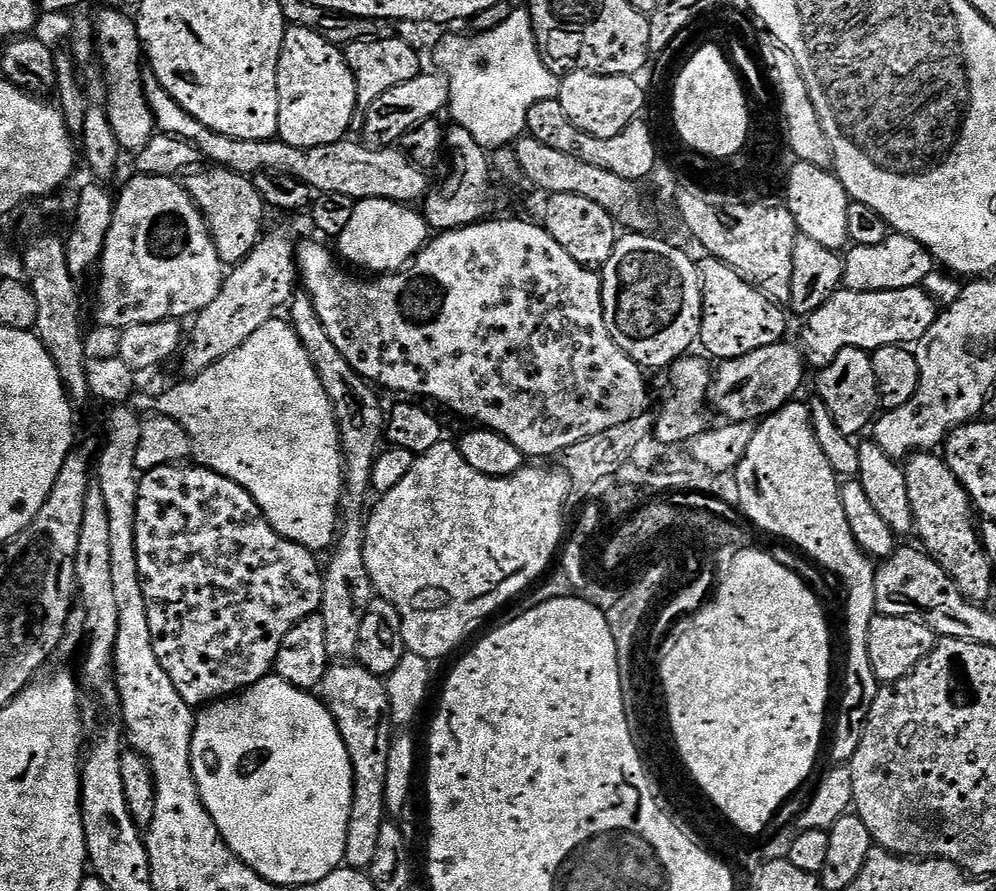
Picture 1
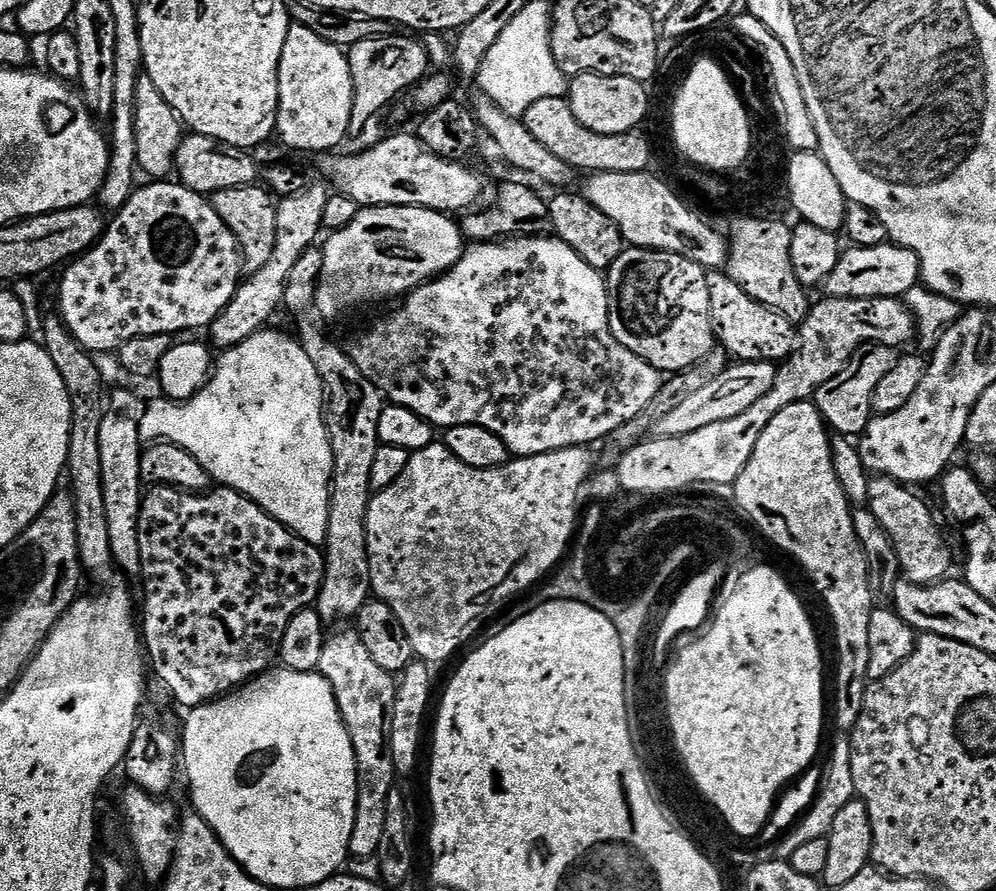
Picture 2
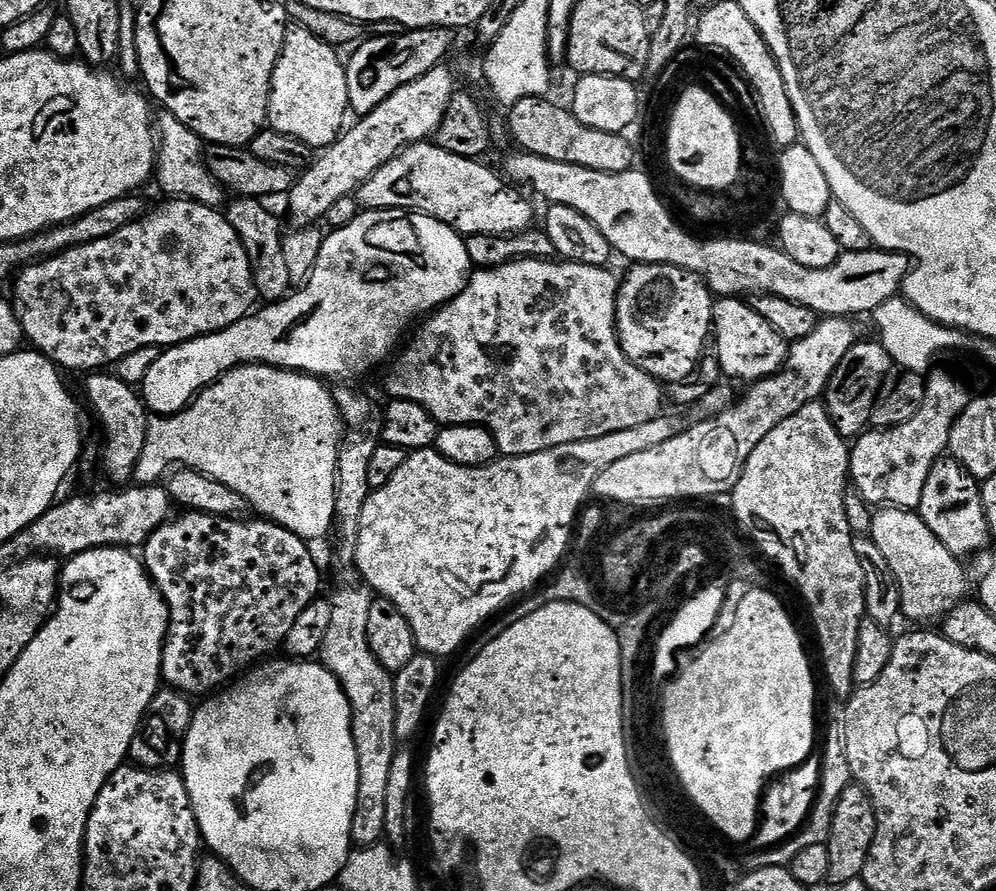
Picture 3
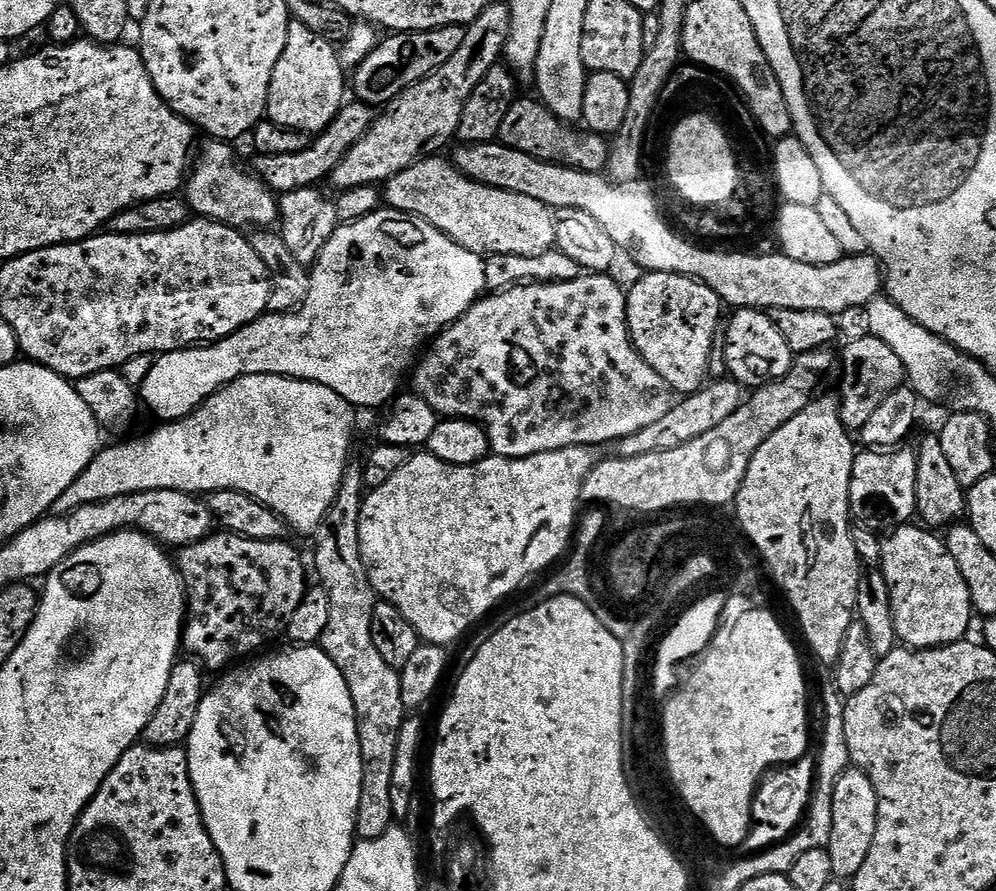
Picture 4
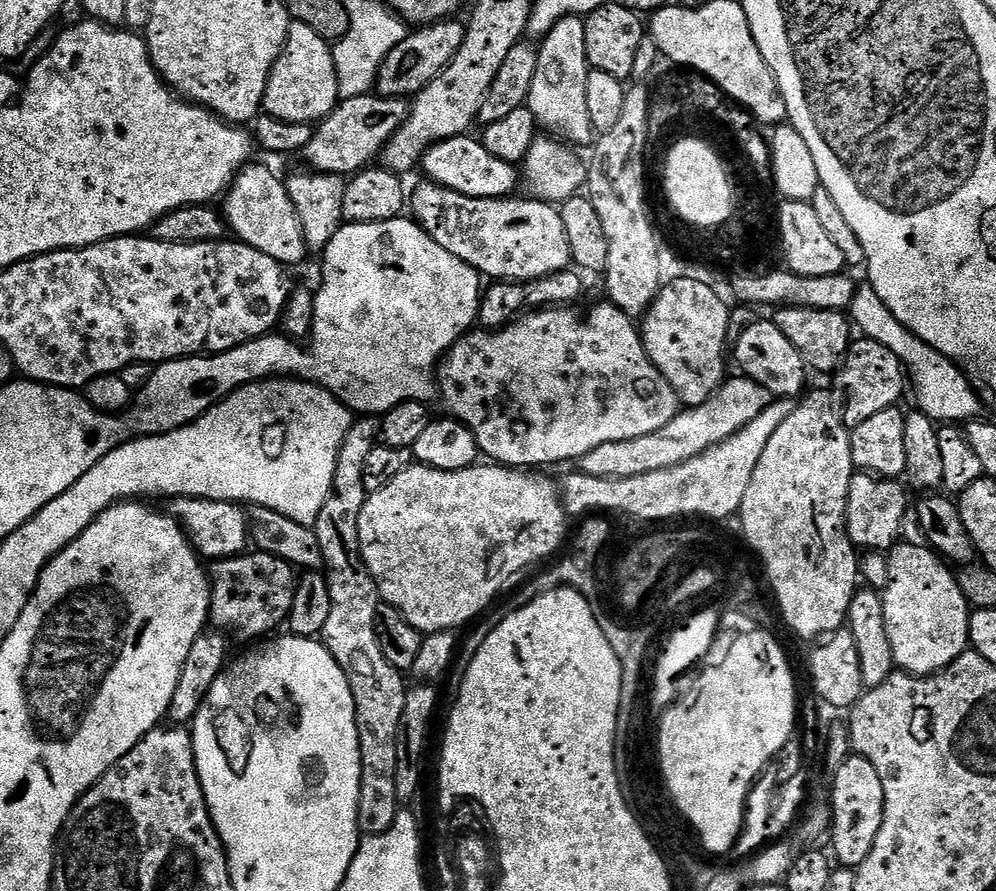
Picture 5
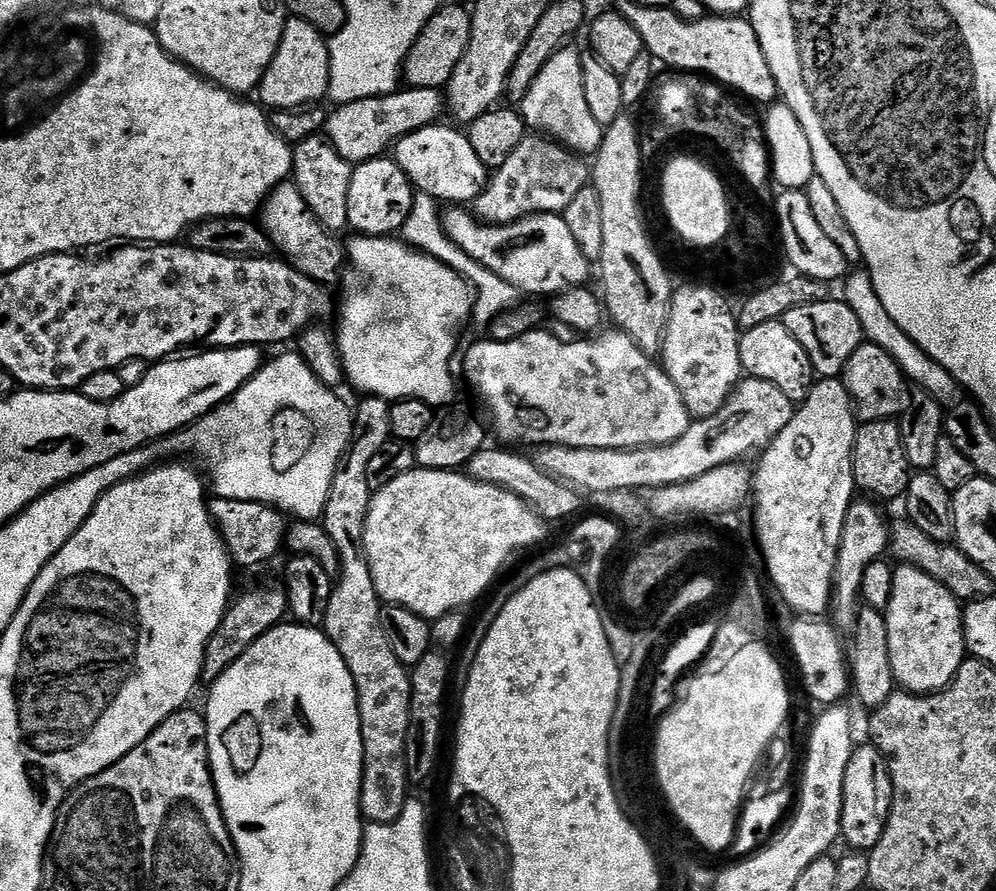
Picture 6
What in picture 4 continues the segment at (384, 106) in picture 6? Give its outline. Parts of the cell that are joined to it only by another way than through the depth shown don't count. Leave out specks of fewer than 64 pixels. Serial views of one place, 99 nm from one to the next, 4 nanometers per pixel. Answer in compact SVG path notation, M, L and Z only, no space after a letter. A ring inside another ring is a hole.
M359 102L345 103L336 120L330 122L330 126L319 133L306 150L298 154L257 155L254 171L260 177L261 182L277 194L319 185L331 177L333 170L342 162L344 155L368 133L373 119L374 112L369 105Z

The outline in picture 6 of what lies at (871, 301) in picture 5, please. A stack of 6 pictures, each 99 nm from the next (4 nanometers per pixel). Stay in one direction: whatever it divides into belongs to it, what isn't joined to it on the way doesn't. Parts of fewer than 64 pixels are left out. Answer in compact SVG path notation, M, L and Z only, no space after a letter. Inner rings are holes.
M859 271L854 273L852 277L849 275L843 281L843 284L845 284L842 299L844 303L850 306L850 310L854 310L854 314L858 314L858 322L862 326L865 337L871 343L879 344L886 351L892 353L893 360L902 369L903 375L907 379L909 376L914 383L921 384L932 396L946 395L951 388L954 388L953 381L945 373L941 372L936 363L886 314L886 310L882 306L880 299L876 296L876 291L872 286L872 279L868 277L867 271Z

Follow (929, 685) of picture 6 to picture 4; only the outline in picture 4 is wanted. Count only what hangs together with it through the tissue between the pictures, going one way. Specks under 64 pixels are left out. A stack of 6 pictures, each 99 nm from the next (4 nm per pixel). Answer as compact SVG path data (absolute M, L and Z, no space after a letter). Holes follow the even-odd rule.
M901 526L891 529L882 540L882 558L878 568L884 573L886 586L890 590L890 602L894 614L894 628L897 641L905 648L941 648L947 644L957 644L969 635L974 609L966 578L958 570L958 562L950 558L943 539L927 527L912 528Z

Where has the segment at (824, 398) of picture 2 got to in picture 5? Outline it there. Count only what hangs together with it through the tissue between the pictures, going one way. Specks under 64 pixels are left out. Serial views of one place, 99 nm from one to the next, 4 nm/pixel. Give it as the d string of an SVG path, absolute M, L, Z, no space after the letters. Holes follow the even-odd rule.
M867 338L853 339L848 345L848 355L844 357L844 405L843 421L849 429L856 428L866 418L878 414L878 410L897 407L901 403L900 395L906 392L906 373L900 359L886 346Z

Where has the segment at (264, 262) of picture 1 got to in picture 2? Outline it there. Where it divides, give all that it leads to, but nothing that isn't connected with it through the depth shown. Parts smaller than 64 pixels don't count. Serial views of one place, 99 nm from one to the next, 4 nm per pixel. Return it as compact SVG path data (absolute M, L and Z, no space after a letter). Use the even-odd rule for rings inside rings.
M320 182L313 183L311 188L302 190L298 194L290 194L283 197L277 203L276 217L278 218L278 230L274 234L274 254L270 254L270 262L258 270L258 274L248 276L237 288L234 298L214 318L210 326L212 332L211 343L217 344L220 350L227 350L246 342L256 332L267 329L276 311L281 311L284 303L284 291L286 290L286 278L290 278L290 270L298 263L298 258L307 248L317 243L316 235L322 232L322 210L326 210L330 192L320 185Z

